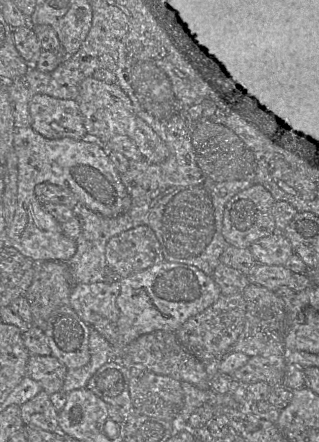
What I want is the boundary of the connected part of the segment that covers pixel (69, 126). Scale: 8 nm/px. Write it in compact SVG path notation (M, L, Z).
M34 94L29 102L32 129L47 139L87 138L82 114L74 99Z

